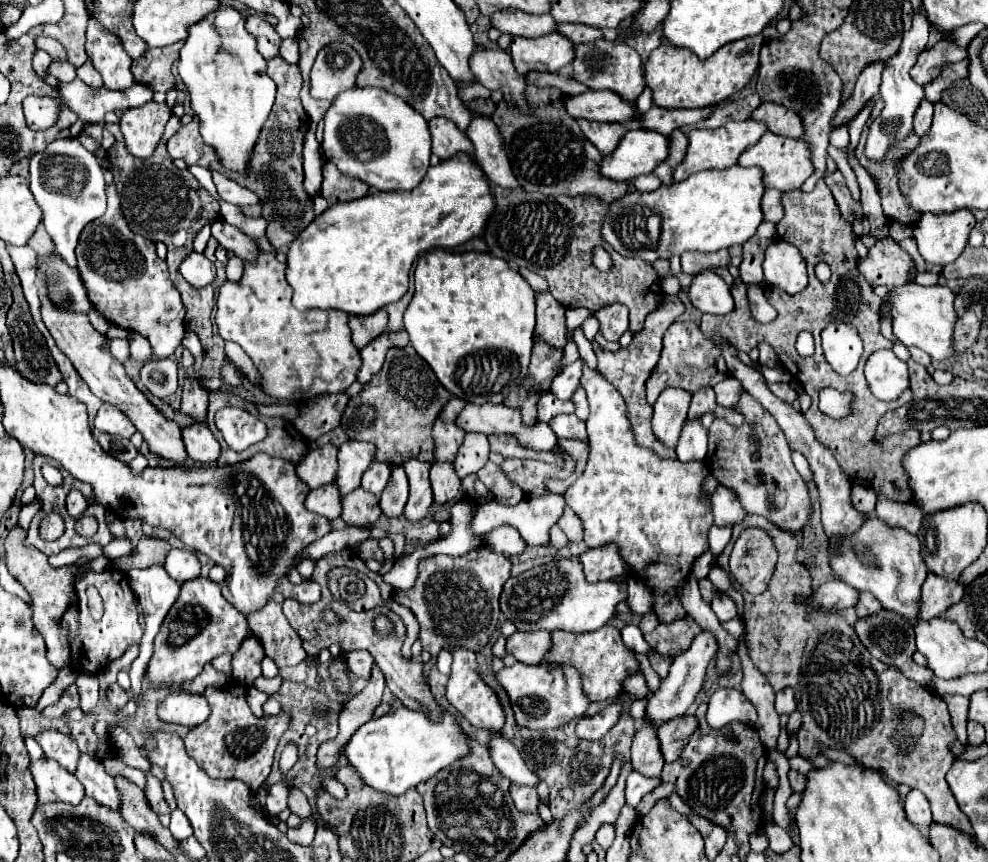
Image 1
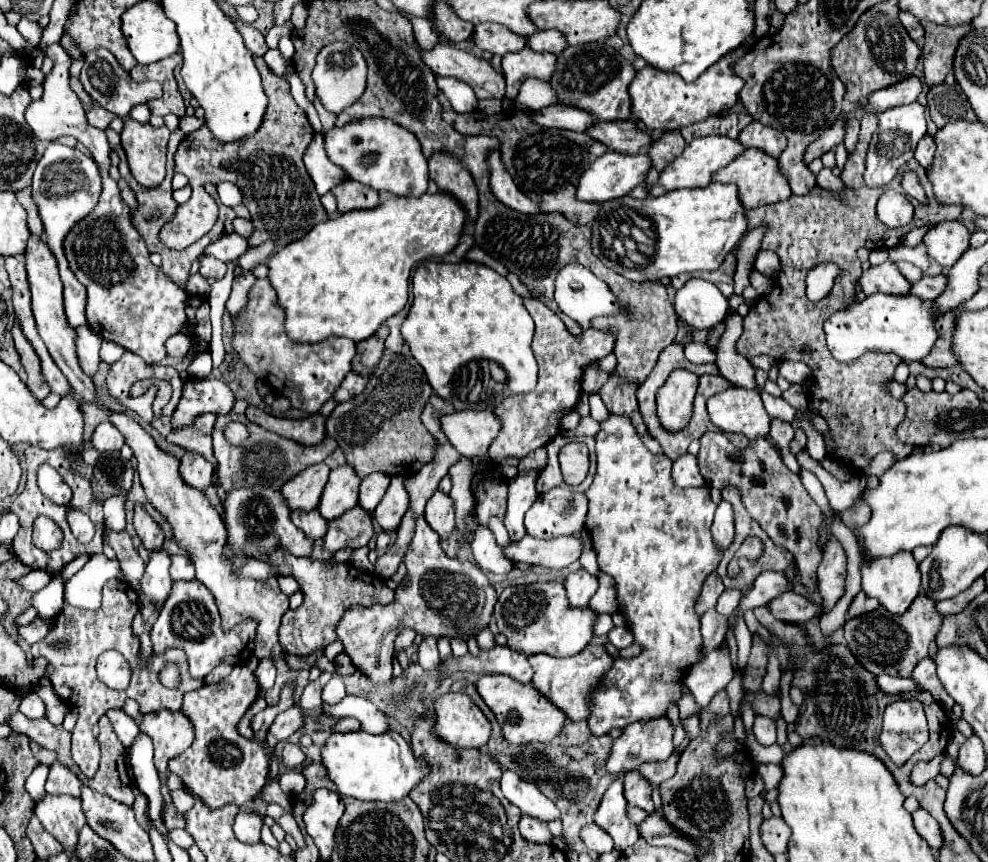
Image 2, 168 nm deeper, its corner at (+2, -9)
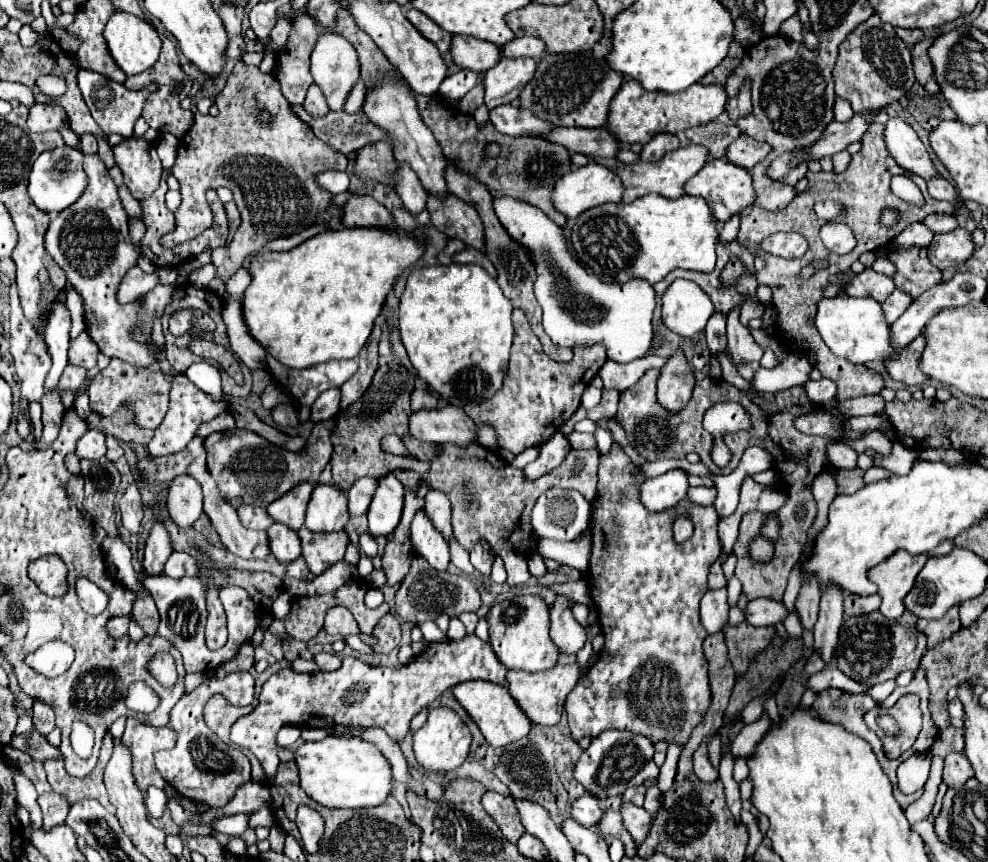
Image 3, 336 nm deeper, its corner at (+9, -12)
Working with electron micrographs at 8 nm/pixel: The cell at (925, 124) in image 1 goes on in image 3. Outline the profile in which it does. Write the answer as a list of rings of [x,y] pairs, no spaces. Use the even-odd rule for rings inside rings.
[[[935,175],[935,179],[927,179],[927,189],[929,189],[931,197],[951,201],[955,205],[955,209],[959,209],[959,205],[955,203],[955,197],[957,197],[955,187],[943,175]]]

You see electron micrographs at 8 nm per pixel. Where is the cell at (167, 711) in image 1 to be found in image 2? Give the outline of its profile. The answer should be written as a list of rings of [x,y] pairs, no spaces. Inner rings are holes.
[[[160,710],[144,714],[138,726],[146,736],[152,738],[154,766],[160,774],[166,772],[168,760],[190,748],[194,740],[194,726],[190,726],[190,720],[186,720],[180,710]]]

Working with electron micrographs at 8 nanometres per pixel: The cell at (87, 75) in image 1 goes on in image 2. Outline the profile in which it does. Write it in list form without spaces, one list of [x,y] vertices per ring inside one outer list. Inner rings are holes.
[[[92,102],[92,110],[88,112],[88,122],[90,122],[90,126],[100,128],[100,130],[106,130],[108,124],[110,124],[114,118],[116,118],[116,116],[110,116],[110,112],[98,108],[98,104]]]

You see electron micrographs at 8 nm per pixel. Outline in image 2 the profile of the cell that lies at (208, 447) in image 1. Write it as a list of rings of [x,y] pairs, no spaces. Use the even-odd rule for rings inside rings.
[[[188,452],[184,454],[180,462],[180,476],[184,484],[206,492],[206,488],[212,484],[212,468],[208,460],[202,460],[202,456],[190,456]]]

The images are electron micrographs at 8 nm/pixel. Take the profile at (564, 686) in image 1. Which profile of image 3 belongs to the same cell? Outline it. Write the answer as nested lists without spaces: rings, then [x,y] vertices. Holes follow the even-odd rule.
[[[465,681],[453,687],[453,695],[467,709],[467,713],[479,725],[487,743],[493,747],[505,747],[517,739],[523,739],[533,727],[533,723],[527,719],[527,715],[523,715],[523,709],[515,703],[515,699],[511,699],[511,693],[503,685],[487,681]]]

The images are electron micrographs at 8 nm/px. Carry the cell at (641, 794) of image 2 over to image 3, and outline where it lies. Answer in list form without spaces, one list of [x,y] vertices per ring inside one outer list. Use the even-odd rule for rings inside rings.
[[[621,803],[621,817],[623,817],[623,825],[631,833],[631,837],[637,843],[643,843],[643,839],[649,833],[653,815],[635,803]]]

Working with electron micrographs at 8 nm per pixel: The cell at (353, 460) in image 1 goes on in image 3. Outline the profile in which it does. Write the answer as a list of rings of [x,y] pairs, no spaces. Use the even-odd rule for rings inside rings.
[[[317,485],[307,505],[305,527],[309,531],[331,533],[345,529],[349,521],[347,495],[335,485]]]

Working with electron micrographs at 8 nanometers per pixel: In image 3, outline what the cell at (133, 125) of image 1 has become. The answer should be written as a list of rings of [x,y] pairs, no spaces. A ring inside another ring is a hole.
[[[133,135],[133,139],[123,139],[115,145],[113,151],[131,195],[137,201],[151,197],[161,181],[161,159],[155,145],[145,137]]]

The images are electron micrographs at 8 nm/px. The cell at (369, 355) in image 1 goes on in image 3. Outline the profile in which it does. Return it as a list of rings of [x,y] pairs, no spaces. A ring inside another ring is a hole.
[[[339,387],[323,391],[323,395],[319,395],[319,399],[311,407],[311,419],[313,421],[333,419],[339,413],[339,407],[341,407],[339,403],[341,403],[341,389]]]

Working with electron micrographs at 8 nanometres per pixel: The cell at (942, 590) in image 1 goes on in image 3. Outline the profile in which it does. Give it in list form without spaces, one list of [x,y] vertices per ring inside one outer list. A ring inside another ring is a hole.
[[[879,611],[847,617],[839,631],[839,643],[835,649],[837,667],[847,677],[863,683],[877,685],[887,679],[895,679],[903,671],[915,671],[919,667],[919,659],[927,649],[927,639],[921,631],[917,631],[917,619],[911,611],[905,611],[897,621],[889,621]]]

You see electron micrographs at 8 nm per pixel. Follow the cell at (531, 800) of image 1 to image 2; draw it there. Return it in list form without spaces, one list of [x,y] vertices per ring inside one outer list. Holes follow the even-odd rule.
[[[522,816],[520,832],[528,842],[534,842],[534,844],[550,844],[552,842],[552,832],[548,830],[548,826],[538,824],[538,820],[534,820],[532,816]]]

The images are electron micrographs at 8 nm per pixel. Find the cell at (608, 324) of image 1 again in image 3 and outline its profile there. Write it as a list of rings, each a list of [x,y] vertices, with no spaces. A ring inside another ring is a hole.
[[[513,309],[513,327],[517,337],[513,341],[505,385],[481,405],[479,421],[495,429],[501,449],[517,455],[527,447],[543,445],[579,409],[581,395],[587,383],[603,367],[607,353],[601,343],[595,343],[595,347],[577,347],[575,357],[569,363],[559,363],[543,353],[539,337],[531,331],[527,317],[519,309]]]

